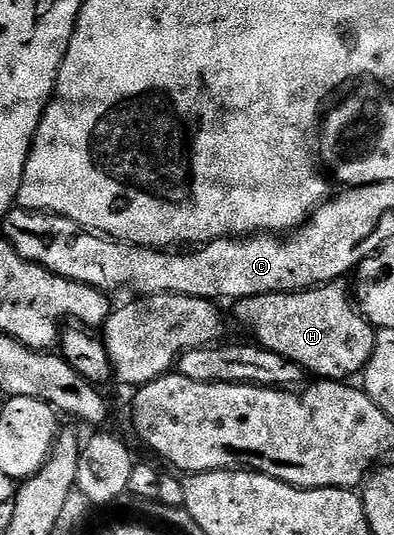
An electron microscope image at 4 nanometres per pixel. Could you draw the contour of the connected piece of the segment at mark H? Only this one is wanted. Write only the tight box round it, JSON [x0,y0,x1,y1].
[235,282,377,381]

